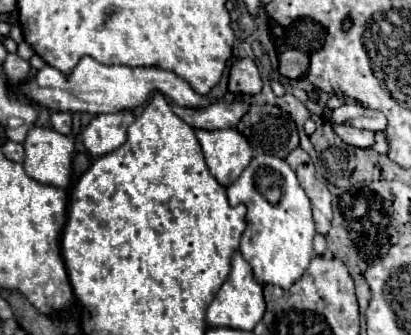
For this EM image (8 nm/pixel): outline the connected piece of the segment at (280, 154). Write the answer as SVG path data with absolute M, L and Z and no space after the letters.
M252 104L238 122L236 130L250 142L254 152L286 160L298 146L294 120L278 106Z

